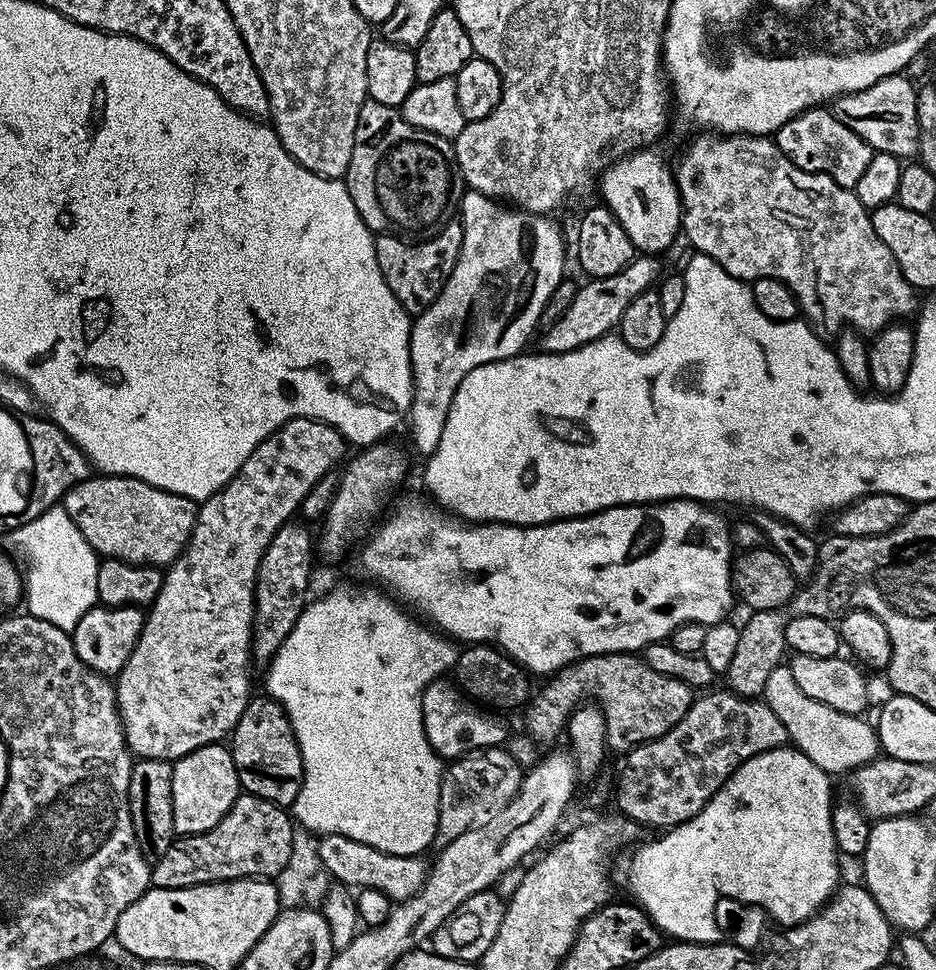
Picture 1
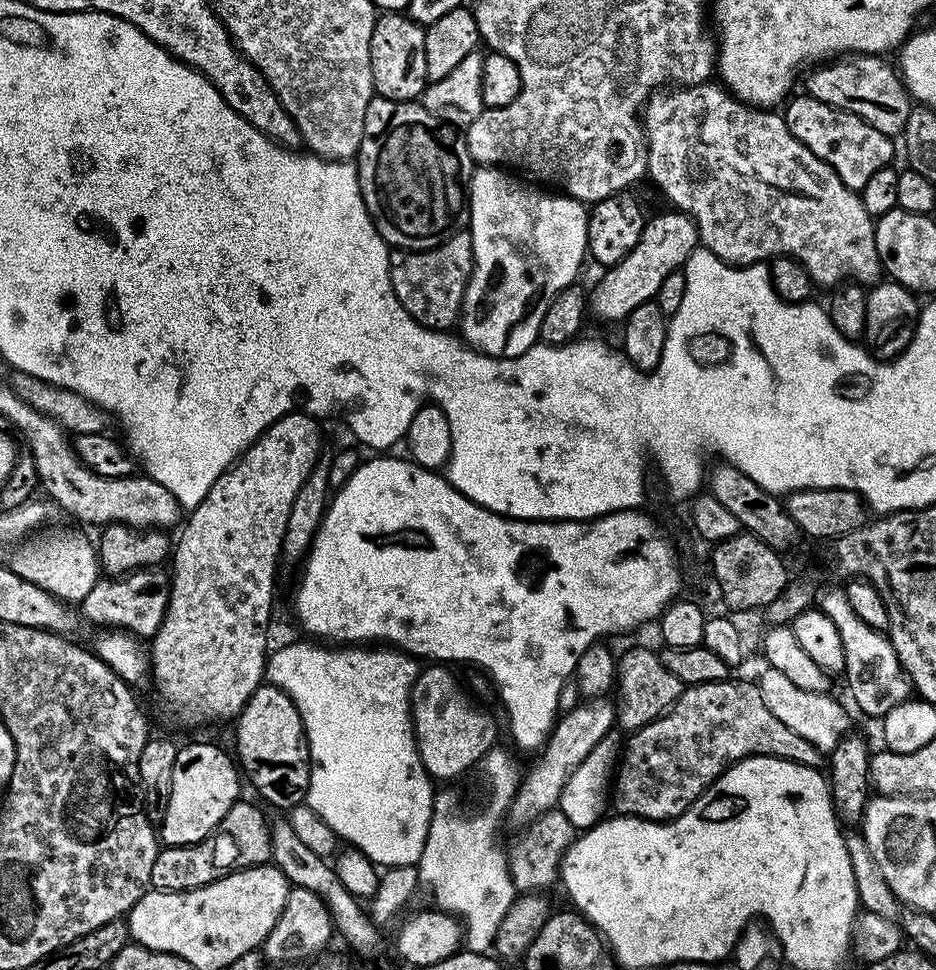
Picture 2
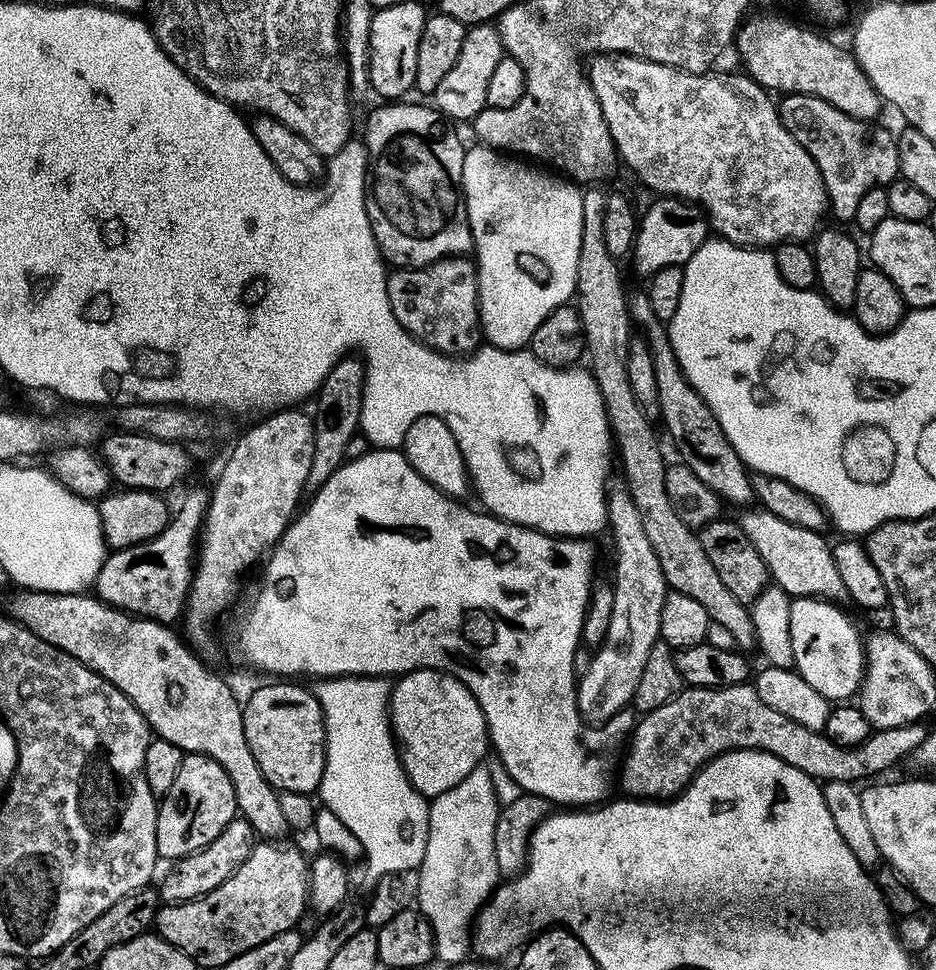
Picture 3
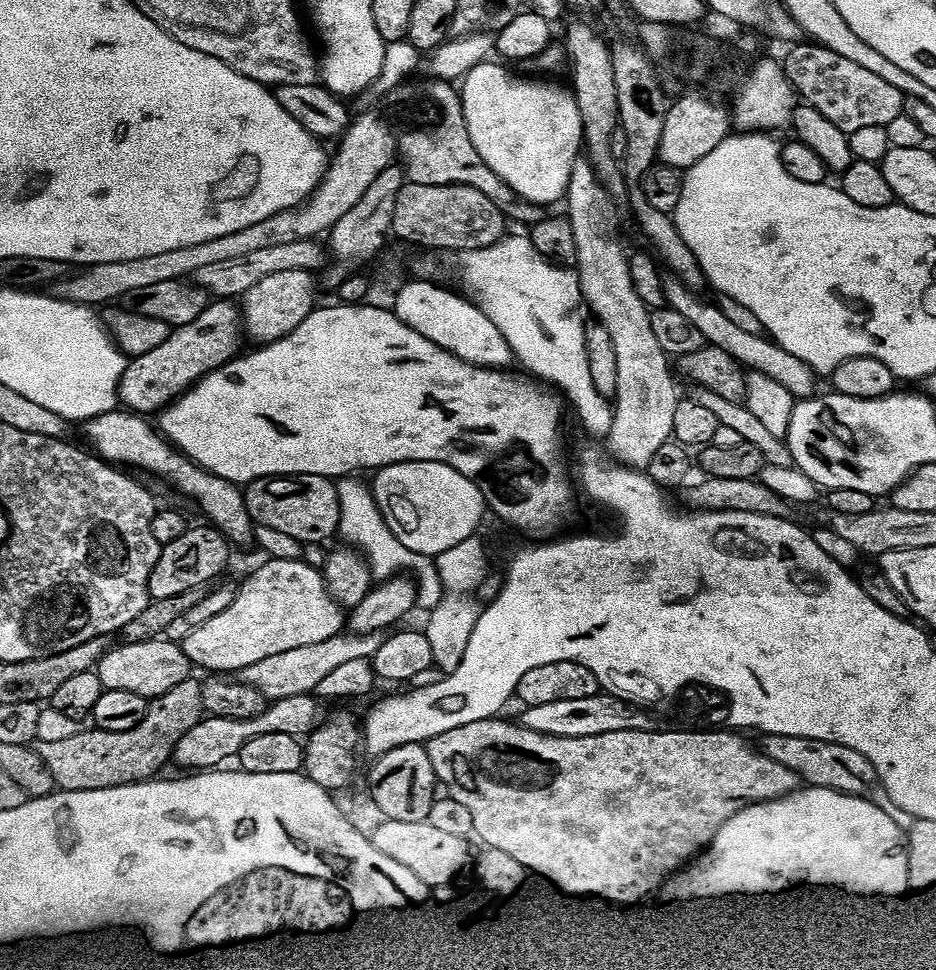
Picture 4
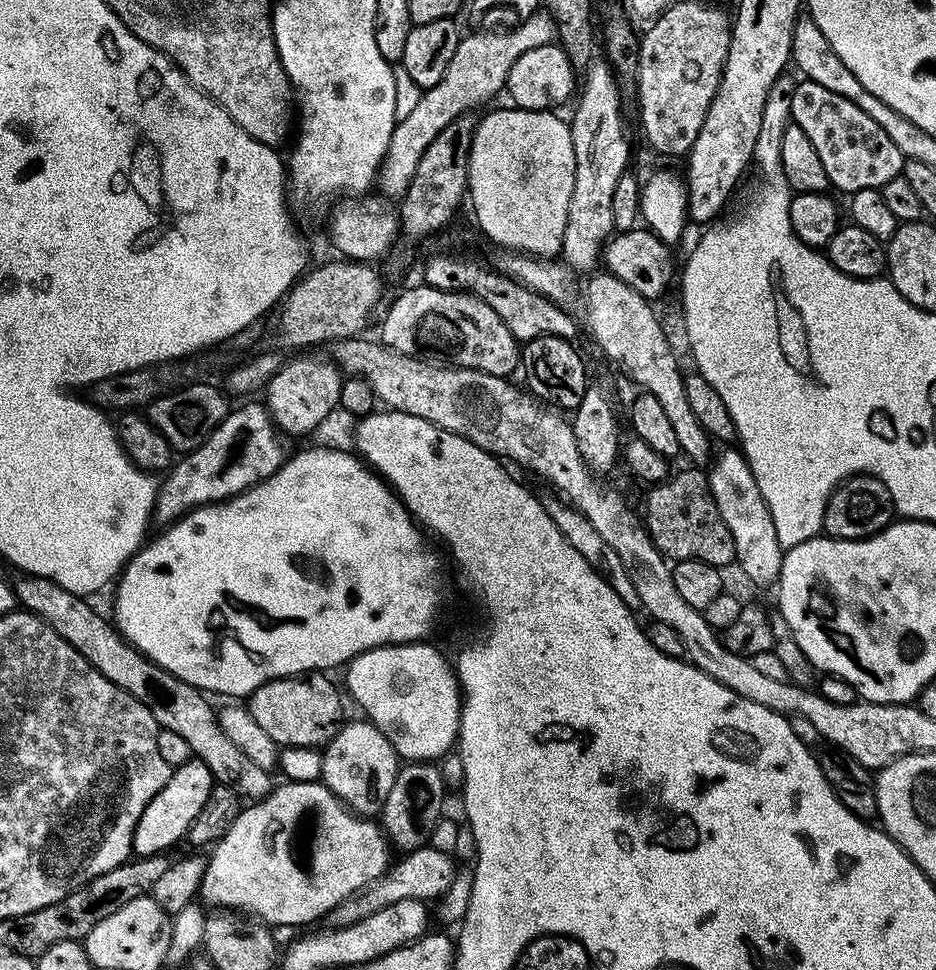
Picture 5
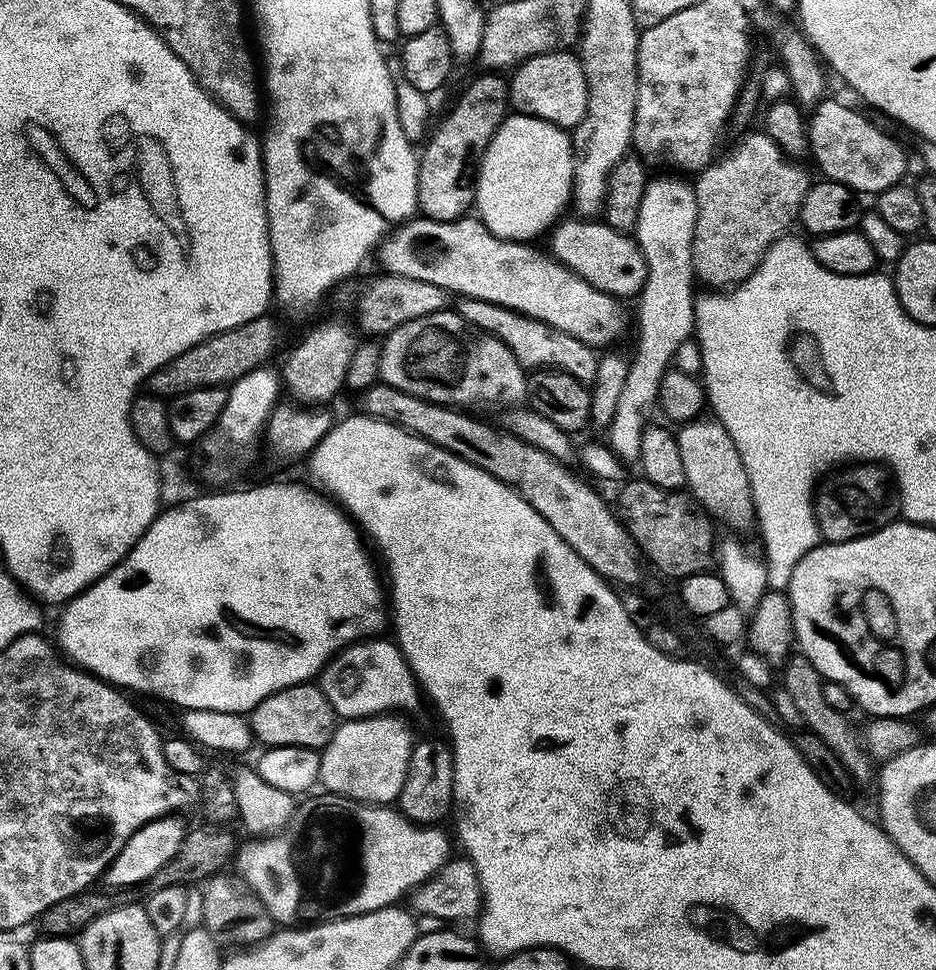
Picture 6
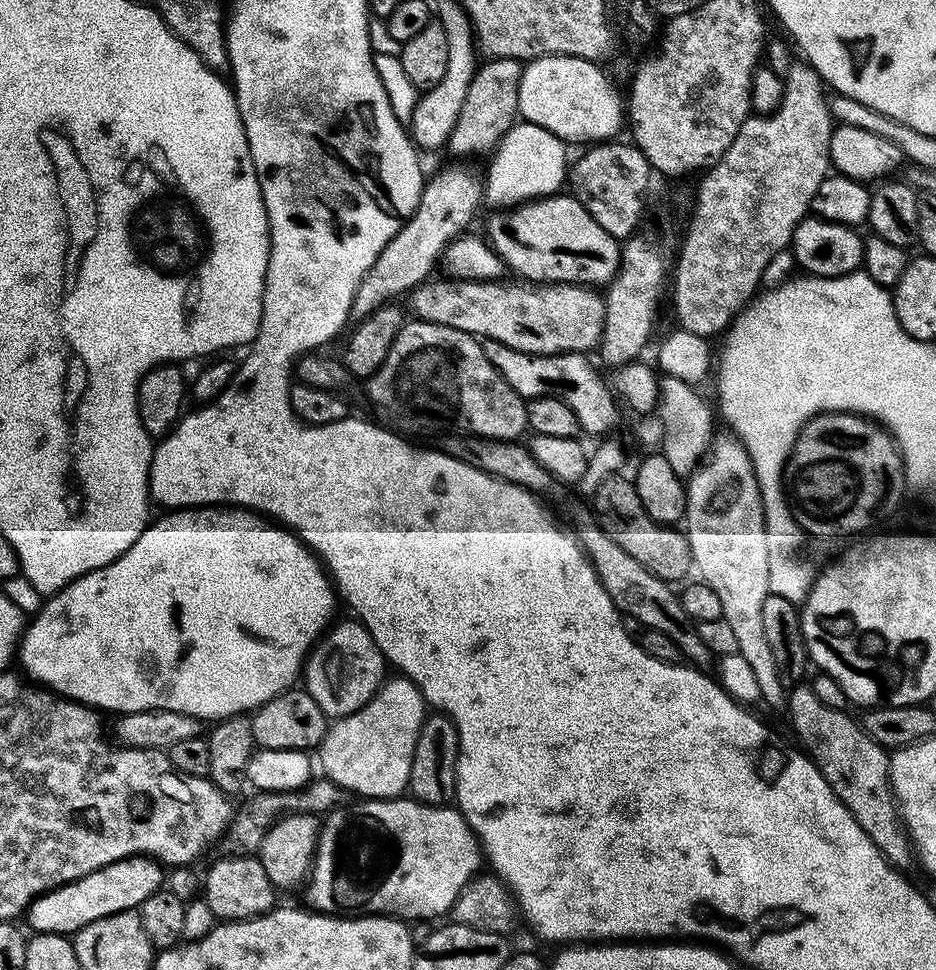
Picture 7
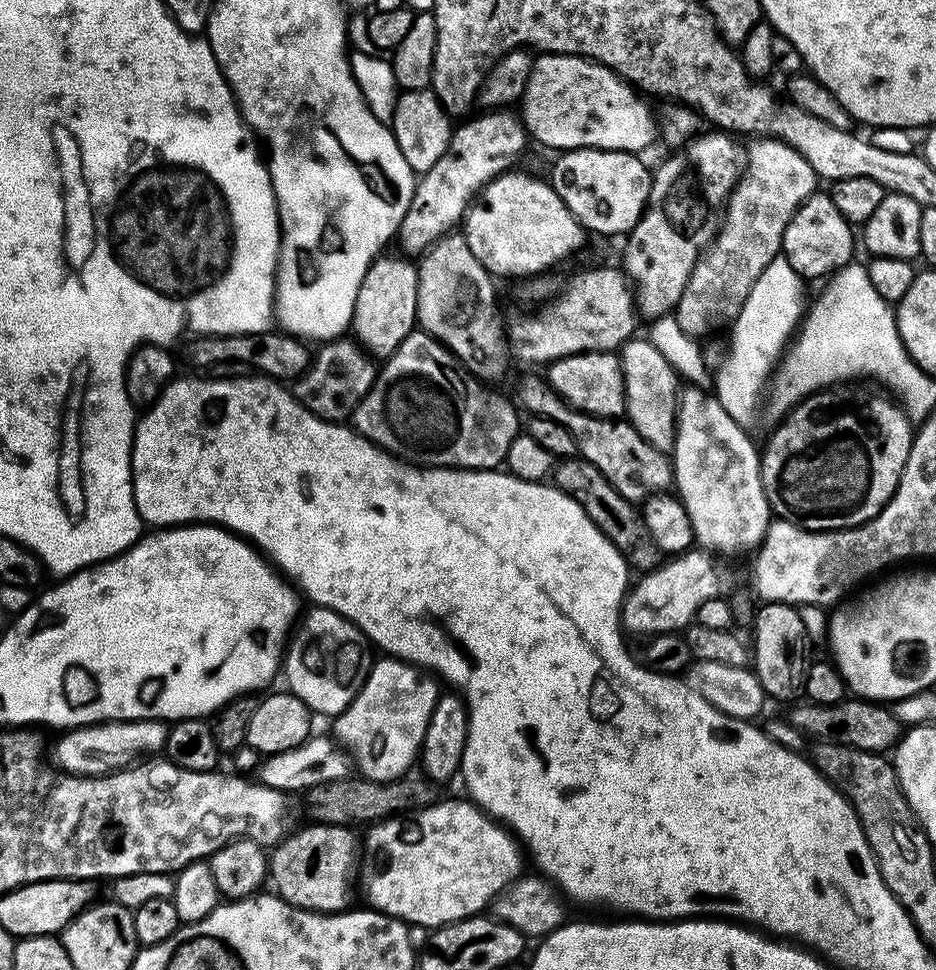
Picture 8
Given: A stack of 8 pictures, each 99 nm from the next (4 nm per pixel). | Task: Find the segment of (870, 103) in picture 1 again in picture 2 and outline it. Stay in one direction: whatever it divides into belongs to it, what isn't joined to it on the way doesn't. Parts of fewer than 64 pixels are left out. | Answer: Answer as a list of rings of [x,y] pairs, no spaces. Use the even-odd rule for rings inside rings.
[[[856,54],[851,58],[837,59],[830,68],[822,66],[808,80],[807,95],[841,114],[857,116],[865,124],[889,138],[903,133],[910,111],[910,97],[897,69],[887,64],[887,59],[876,54]]]

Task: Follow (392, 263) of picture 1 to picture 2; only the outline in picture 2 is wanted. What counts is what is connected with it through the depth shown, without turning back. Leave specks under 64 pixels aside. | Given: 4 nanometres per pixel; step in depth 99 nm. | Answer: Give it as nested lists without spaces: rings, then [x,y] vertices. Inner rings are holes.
[[[462,236],[445,240],[436,248],[409,251],[401,255],[404,257],[397,264],[395,261],[391,265],[392,289],[398,302],[423,328],[445,330],[457,321],[460,303],[464,300],[464,286],[472,271],[472,237]]]

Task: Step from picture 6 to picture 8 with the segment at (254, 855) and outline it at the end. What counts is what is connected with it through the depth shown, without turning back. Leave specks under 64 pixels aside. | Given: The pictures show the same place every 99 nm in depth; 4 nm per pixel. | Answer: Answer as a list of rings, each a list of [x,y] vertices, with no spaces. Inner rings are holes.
[[[467,798],[442,800],[419,809],[413,816],[404,814],[371,825],[362,836],[362,863],[358,868],[358,884],[364,887],[364,896],[375,911],[427,930],[483,913],[496,895],[522,872],[521,845],[507,828]]]

